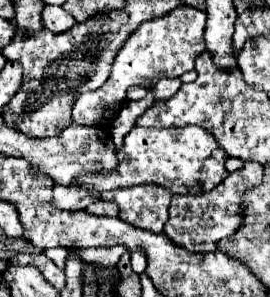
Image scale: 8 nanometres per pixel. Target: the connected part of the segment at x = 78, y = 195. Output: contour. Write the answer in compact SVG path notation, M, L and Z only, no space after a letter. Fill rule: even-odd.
M197 125L187 127L169 127L169 129L155 129L155 127L133 127L125 135L123 149L117 151L119 167L115 171L101 173L87 173L81 175L81 185L53 187L53 207L61 211L81 211L89 203L99 201L101 193L117 189L117 187L131 187L143 183L159 183L169 187L173 193L203 193L219 185L227 171L225 171L225 151L213 139L209 131ZM93 189L95 193L87 193Z

